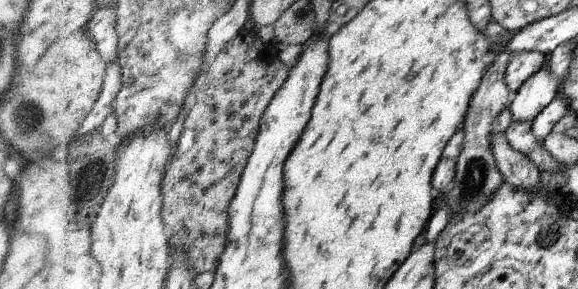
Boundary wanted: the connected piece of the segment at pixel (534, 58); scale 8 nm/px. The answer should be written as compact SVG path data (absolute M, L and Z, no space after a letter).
M538 51L520 52L509 60L505 70L505 81L512 94L515 94L524 84L542 68L544 55Z

